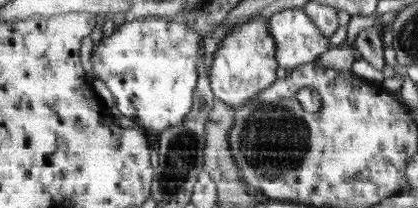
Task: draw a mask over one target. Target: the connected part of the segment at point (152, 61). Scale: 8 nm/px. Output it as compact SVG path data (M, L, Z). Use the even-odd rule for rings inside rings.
M145 17L124 21L109 37L102 37L91 54L93 79L101 80L112 93L114 109L128 117L134 126L163 132L166 128L183 123L193 109L194 92L200 77L199 43L201 34L183 22L171 22L165 17Z

